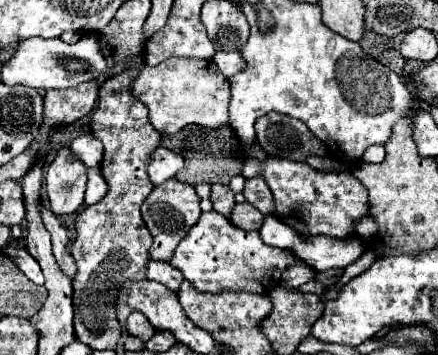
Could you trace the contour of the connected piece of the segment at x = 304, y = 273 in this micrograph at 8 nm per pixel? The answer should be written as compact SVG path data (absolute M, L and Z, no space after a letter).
M298 261L298 265L290 265L290 269L284 271L284 277L280 279L280 285L286 287L286 289L296 289L296 287L312 281L314 275L316 275L314 269L310 269L302 261Z

